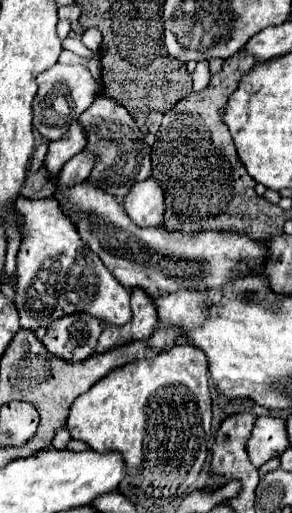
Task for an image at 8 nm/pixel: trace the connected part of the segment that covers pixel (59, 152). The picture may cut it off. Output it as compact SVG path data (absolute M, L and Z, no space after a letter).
M75 122L61 140L49 142L49 154L43 160L43 170L47 172L47 176L57 176L63 164L75 154L79 154L83 148L85 148L85 134L81 126Z

